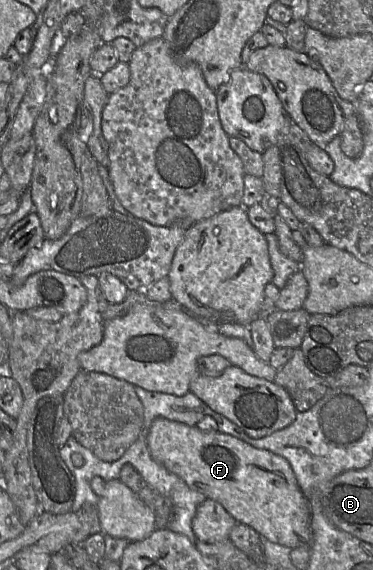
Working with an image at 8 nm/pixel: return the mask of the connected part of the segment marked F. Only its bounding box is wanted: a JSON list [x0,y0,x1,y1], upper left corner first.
[147,417,313,549]

